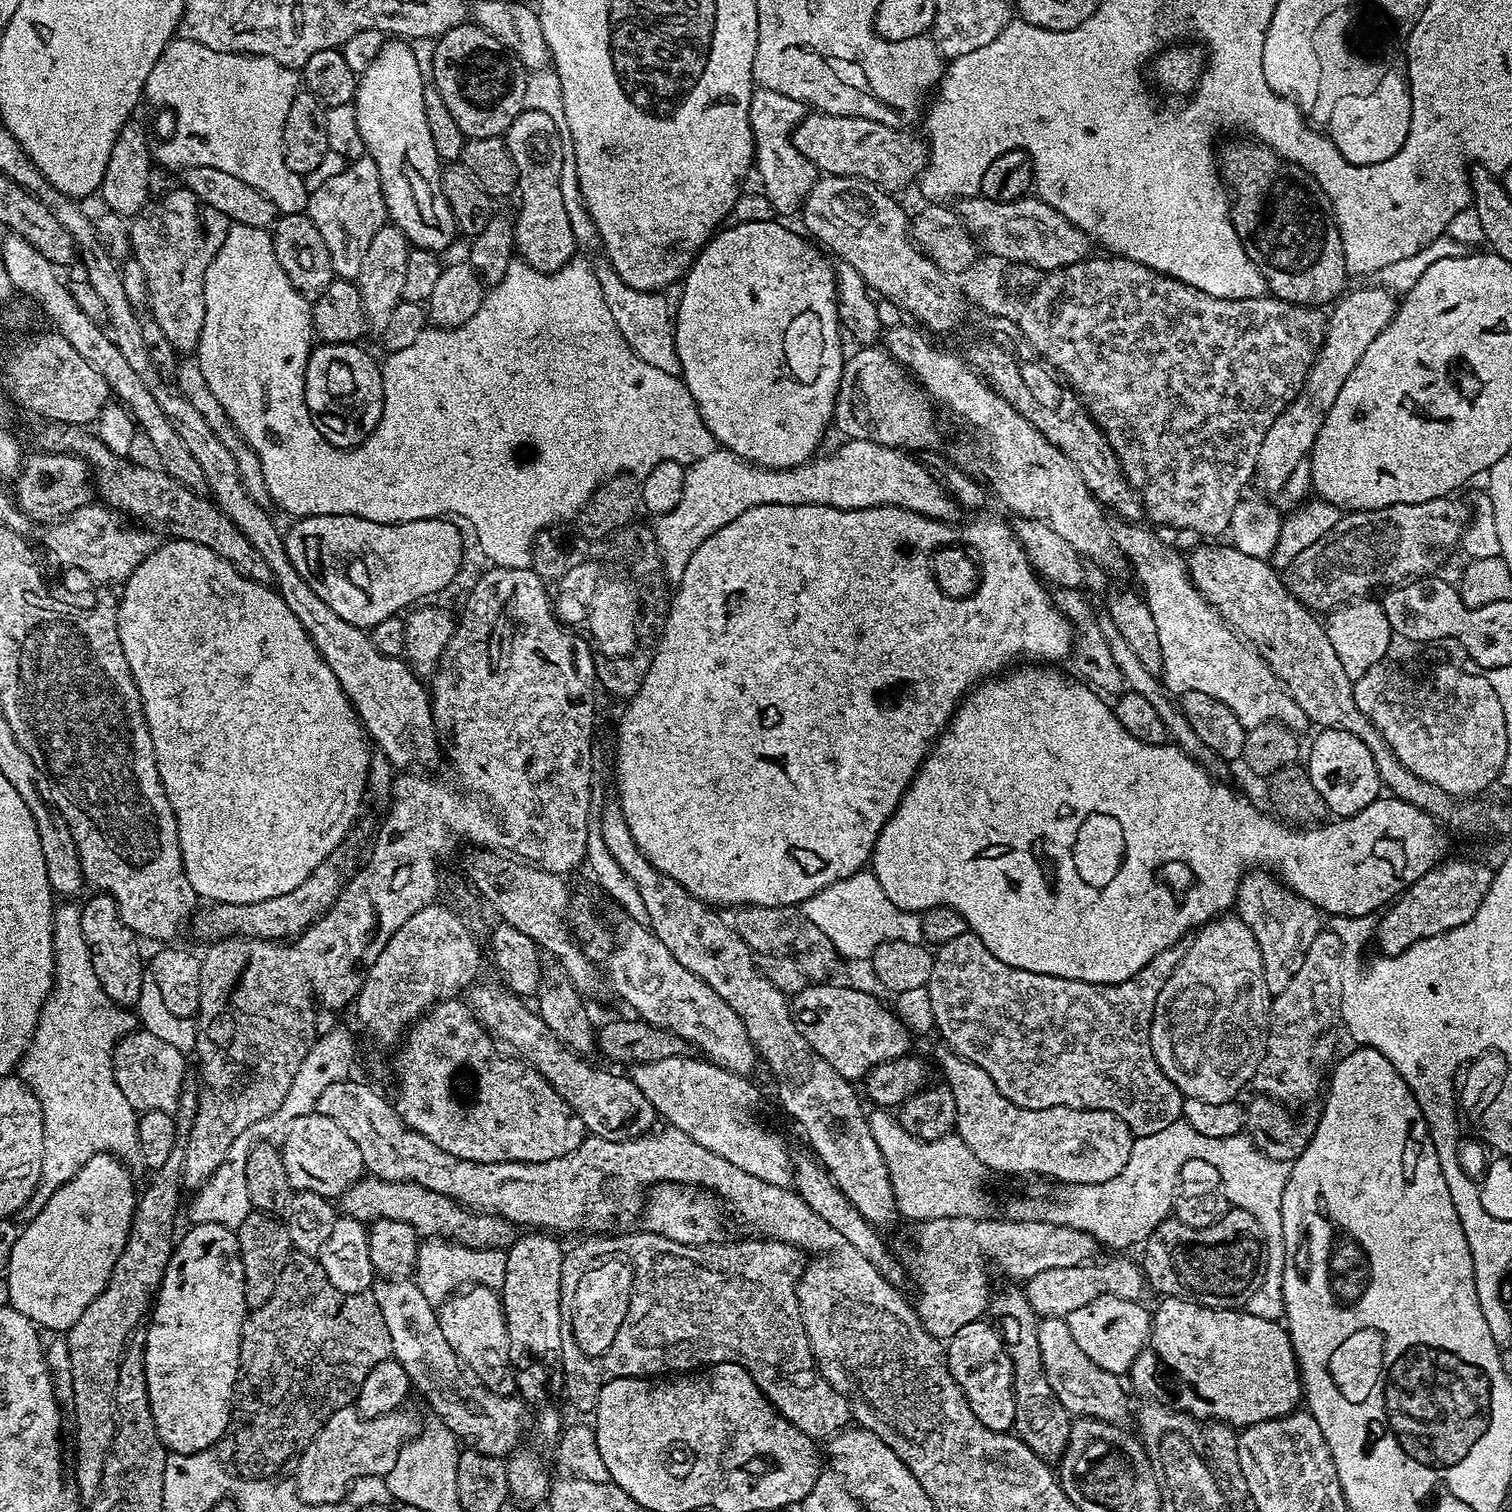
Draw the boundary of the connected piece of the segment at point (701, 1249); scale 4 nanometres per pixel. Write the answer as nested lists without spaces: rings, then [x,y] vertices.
[[[637,1230],[637,1232],[628,1232],[625,1236],[596,1236],[593,1240],[584,1240],[581,1244],[576,1244],[571,1249],[565,1251],[562,1258],[562,1286],[565,1290],[574,1290],[586,1274],[586,1270],[591,1268],[597,1260],[601,1258],[612,1258],[617,1254],[623,1254],[630,1261],[632,1266],[632,1293],[630,1294],[630,1306],[626,1310],[626,1318],[622,1326],[618,1326],[618,1334],[614,1334],[614,1342],[600,1356],[587,1356],[578,1350],[578,1346],[569,1343],[562,1353],[562,1371],[564,1373],[563,1395],[568,1395],[568,1400],[580,1412],[595,1413],[598,1394],[602,1394],[602,1386],[606,1382],[617,1380],[618,1378],[630,1378],[631,1376],[642,1376],[645,1378],[656,1378],[661,1374],[687,1374],[693,1370],[699,1370],[705,1366],[714,1364],[737,1364],[742,1366],[754,1378],[754,1382],[764,1392],[765,1398],[774,1405],[777,1412],[781,1412],[788,1421],[798,1430],[802,1430],[808,1436],[813,1438],[831,1438],[837,1432],[849,1427],[853,1419],[852,1404],[848,1397],[843,1396],[841,1392],[835,1392],[826,1382],[826,1378],[820,1375],[819,1368],[816,1367],[816,1358],[812,1354],[812,1347],[808,1341],[808,1335],[804,1329],[804,1319],[800,1316],[800,1302],[796,1297],[796,1285],[804,1274],[806,1267],[806,1256],[799,1248],[792,1244],[784,1244],[780,1240],[770,1240],[767,1238],[755,1238],[756,1240],[744,1240],[741,1244],[724,1244],[725,1242],[713,1242],[711,1244],[679,1244],[665,1236],[659,1236],[653,1232]]]

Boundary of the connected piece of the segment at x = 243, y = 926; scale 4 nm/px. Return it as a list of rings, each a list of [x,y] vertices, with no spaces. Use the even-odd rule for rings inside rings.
[[[361,819],[355,825],[355,834],[349,835],[344,843],[339,844],[319,866],[302,882],[302,886],[294,886],[286,894],[278,894],[278,898],[266,898],[266,902],[250,902],[249,904],[217,904],[209,903],[208,908],[201,907],[190,921],[190,932],[203,942],[225,940],[231,936],[253,936],[259,940],[277,942],[295,938],[307,930],[318,918],[322,918],[334,906],[338,894],[348,882],[357,867],[356,855],[360,852],[360,840],[356,835],[371,837],[374,824]]]

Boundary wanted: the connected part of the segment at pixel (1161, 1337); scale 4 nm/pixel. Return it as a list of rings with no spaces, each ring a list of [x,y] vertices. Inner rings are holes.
[[[1164,1296],[1156,1312],[1151,1313],[1152,1329],[1148,1344],[1132,1363],[1130,1379],[1149,1401],[1167,1404],[1177,1412],[1184,1412],[1197,1422],[1223,1420],[1237,1430],[1251,1424],[1288,1416],[1302,1404],[1300,1370],[1294,1346],[1283,1323],[1254,1318],[1239,1308],[1203,1308],[1192,1300]]]

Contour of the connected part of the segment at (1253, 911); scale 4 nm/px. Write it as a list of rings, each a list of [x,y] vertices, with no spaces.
[[[1249,870],[1244,873],[1236,892],[1234,908],[1240,920],[1250,926],[1258,942],[1266,990],[1272,996],[1282,994],[1282,990],[1290,986],[1290,978],[1298,974],[1298,966],[1302,966],[1310,942],[1314,942],[1314,938],[1322,930],[1321,913],[1310,901],[1264,870]]]

